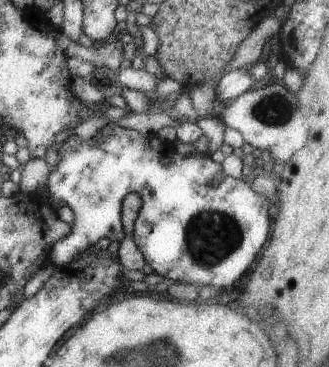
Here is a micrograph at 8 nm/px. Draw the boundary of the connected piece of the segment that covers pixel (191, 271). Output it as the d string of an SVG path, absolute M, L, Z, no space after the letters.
M114 122L101 127L91 138L82 140L76 134L71 133L63 137L54 148L59 155L58 163L50 168L49 174L47 175L47 182L45 183L45 190L48 195L54 199L59 199L68 206L73 213L73 221L69 225L70 231L66 237L60 237L59 241L56 242L51 252L49 253L49 262L53 266L61 266L70 263L75 260L80 254L88 249L92 249L92 245L100 239L100 237L107 237L109 241L116 239L120 242L124 234L121 230L120 224L120 205L124 195L128 193L136 193L140 198L141 204L138 209L138 213L133 222L132 230L132 241L135 243L138 251L142 253L145 263L148 264L153 275L153 279L168 279L183 284L196 284L200 287L210 286L215 291L223 290L226 287L230 287L234 281L236 281L246 269L248 269L250 263L256 259L258 251L262 250L262 244L264 243L265 237L268 237L268 227L270 227L270 219L268 215L268 201L266 196L258 195L249 186L249 178L245 176L243 178L232 178L231 176L225 176L219 181L214 187L210 187L208 183L212 177L217 173L221 172L220 163L214 162L208 156L196 155L195 157L182 156L175 152L172 140L162 140L156 137L155 133L149 132L140 134L136 130L129 130L116 125Z

